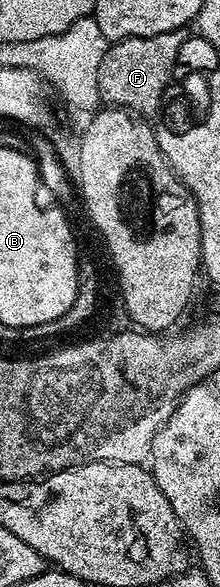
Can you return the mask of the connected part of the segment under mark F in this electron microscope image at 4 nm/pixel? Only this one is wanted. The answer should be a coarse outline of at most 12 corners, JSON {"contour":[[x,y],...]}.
{"contour":[[186,29],[115,41],[96,83],[107,106],[150,119]]}

